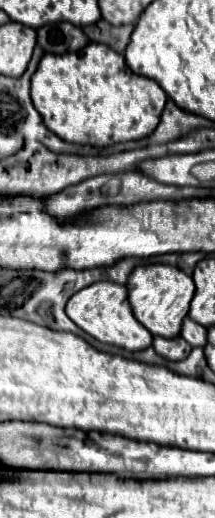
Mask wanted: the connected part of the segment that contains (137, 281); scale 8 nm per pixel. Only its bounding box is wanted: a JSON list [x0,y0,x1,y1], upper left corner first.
[127,264,195,338]

